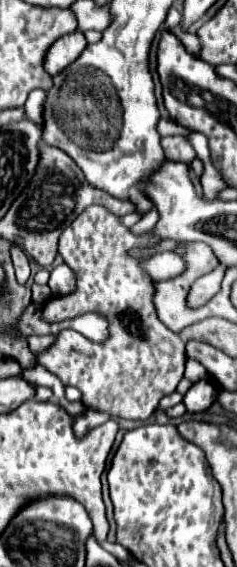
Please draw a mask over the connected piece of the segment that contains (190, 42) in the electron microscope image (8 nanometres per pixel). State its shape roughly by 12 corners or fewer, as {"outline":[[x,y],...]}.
{"outline":[[181,24],[171,32],[184,44],[189,54],[199,56],[201,46],[195,34],[182,30]]}

